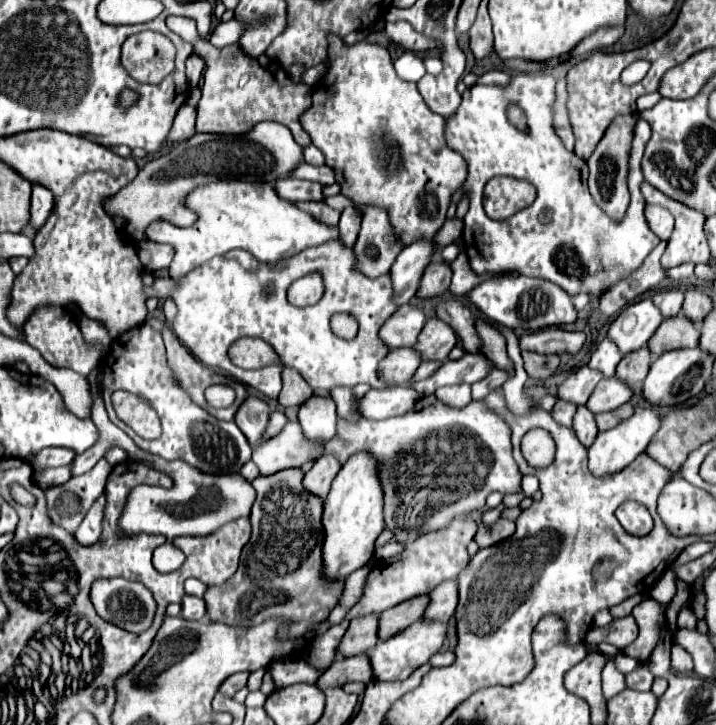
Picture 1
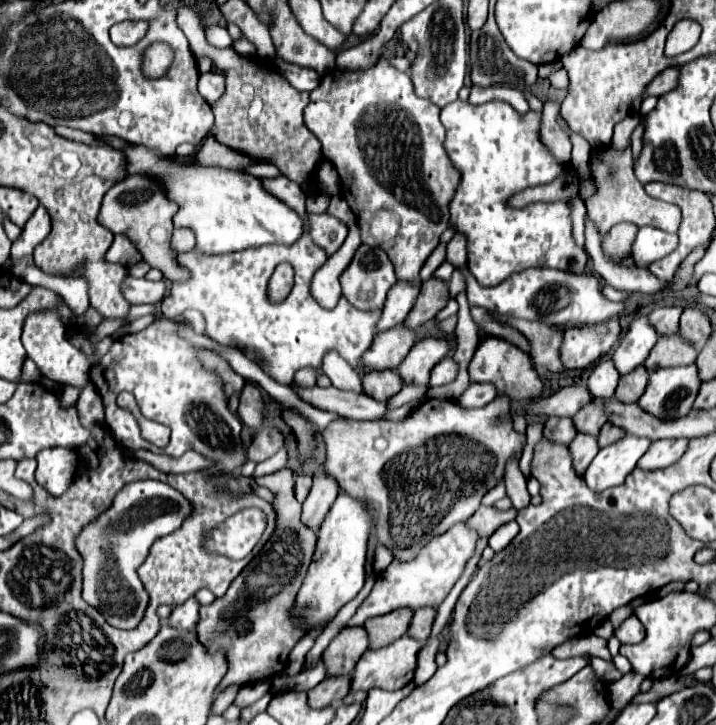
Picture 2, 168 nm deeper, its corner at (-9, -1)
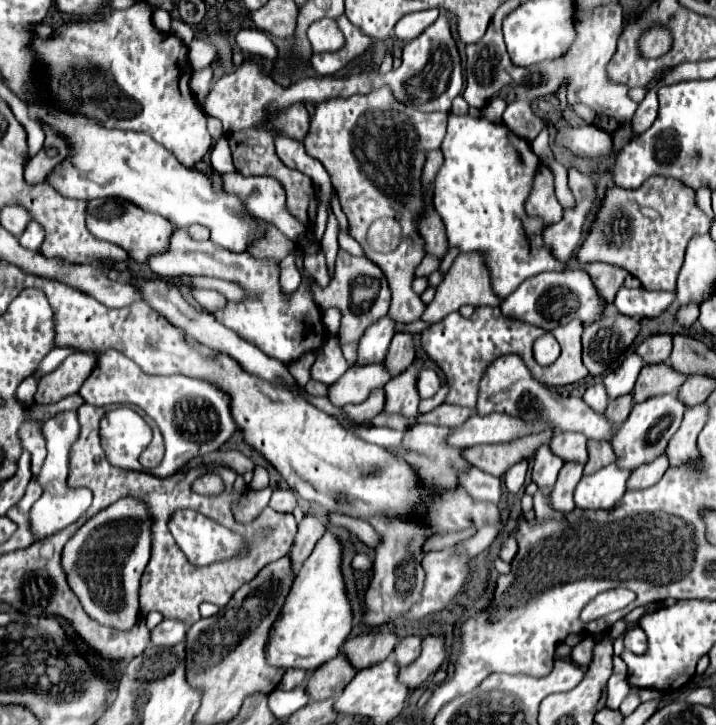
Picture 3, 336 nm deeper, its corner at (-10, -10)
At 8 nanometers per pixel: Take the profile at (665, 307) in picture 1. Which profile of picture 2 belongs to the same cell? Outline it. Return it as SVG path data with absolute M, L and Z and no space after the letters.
M656 307L650 311L650 323L658 329L660 335L678 333L678 321L682 315L682 307Z

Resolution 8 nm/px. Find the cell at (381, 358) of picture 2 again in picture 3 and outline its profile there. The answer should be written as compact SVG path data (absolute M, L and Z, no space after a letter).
M383 364L371 366L351 366L335 384L329 386L327 398L333 406L341 408L345 404L359 404L363 402L371 390L383 388L391 376L387 374Z

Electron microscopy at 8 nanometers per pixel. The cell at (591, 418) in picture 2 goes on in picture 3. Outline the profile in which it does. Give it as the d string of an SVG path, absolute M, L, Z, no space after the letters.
M557 432L551 440L551 452L559 456L563 462L587 462L587 438L583 434L571 432Z

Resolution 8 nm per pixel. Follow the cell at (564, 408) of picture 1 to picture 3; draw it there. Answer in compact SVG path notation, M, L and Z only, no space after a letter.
M541 446L535 456L535 462L533 462L531 478L539 488L551 488L557 480L561 466L563 466L563 462L559 458L555 458L555 454L551 454L549 446Z

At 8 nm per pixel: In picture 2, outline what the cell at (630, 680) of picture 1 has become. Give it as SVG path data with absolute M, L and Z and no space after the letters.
M630 671L622 679L614 681L608 689L608 699L610 699L612 709L624 709L628 701L632 701L640 693L640 685L644 679L646 679L644 675Z

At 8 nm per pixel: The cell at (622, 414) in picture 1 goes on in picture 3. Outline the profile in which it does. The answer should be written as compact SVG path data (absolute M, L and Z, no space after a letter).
M589 440L587 452L589 452L589 460L585 464L583 474L595 474L597 470L615 462L615 452L611 450L611 444L605 440Z

